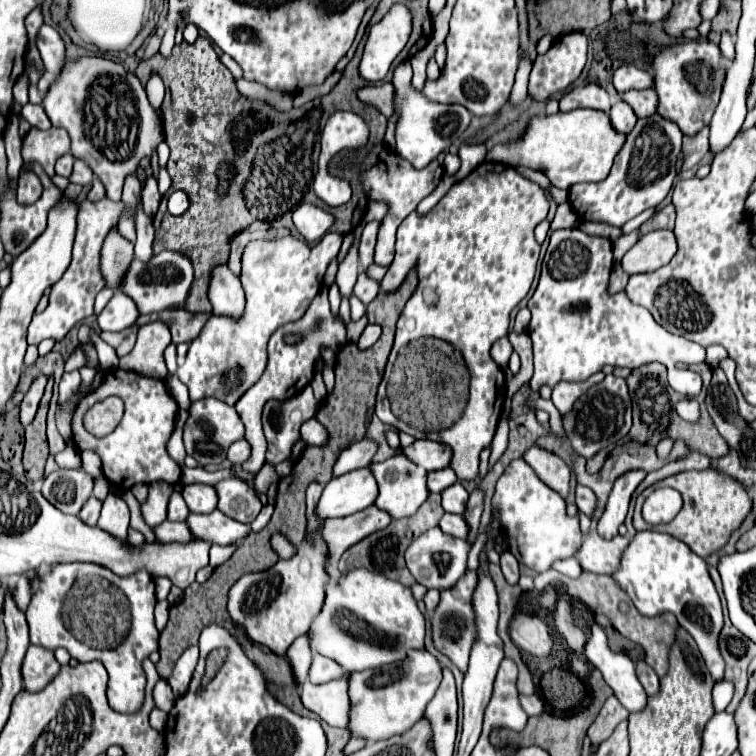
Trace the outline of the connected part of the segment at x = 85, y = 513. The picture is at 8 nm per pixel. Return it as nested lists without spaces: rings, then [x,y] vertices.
[[[91,496],[91,498],[85,502],[85,506],[81,508],[79,518],[81,518],[85,524],[95,526],[95,524],[97,524],[97,518],[99,518],[99,510],[101,510],[101,502],[99,502],[95,496]]]

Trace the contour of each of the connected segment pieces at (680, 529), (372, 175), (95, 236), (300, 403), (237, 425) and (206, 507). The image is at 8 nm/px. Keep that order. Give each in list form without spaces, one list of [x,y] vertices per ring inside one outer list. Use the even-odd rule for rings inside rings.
[[[689,470],[689,472],[681,472],[681,474],[675,474],[675,476],[669,476],[657,484],[653,484],[649,490],[645,490],[639,498],[637,498],[637,504],[635,504],[635,514],[633,514],[633,526],[635,530],[655,530],[655,532],[665,532],[665,534],[671,534],[679,540],[683,540],[695,554],[699,554],[701,558],[709,556],[711,552],[715,550],[721,550],[727,540],[729,540],[729,534],[731,530],[739,528],[743,518],[747,516],[747,512],[751,510],[751,498],[747,496],[747,490],[741,486],[739,480],[723,474],[723,472],[717,472],[717,470]],[[661,486],[671,486],[675,488],[681,496],[683,496],[683,508],[679,510],[679,514],[669,522],[669,524],[647,524],[647,522],[641,522],[641,502],[647,498],[649,490],[655,490],[655,488],[661,488]]]
[[[373,144],[365,152],[353,152],[345,154],[337,166],[337,170],[357,170],[359,172],[359,182],[363,186],[363,192],[369,200],[375,202],[385,202],[387,204],[387,214],[383,216],[379,224],[379,234],[377,234],[377,244],[375,244],[375,264],[379,266],[389,266],[395,256],[395,232],[403,218],[407,218],[417,204],[437,188],[442,179],[443,166],[435,160],[423,170],[415,170],[407,160],[403,160],[397,152],[387,150],[385,144]]]
[[[83,200],[81,202],[79,216],[77,216],[77,242],[73,244],[73,260],[69,268],[65,270],[65,274],[59,278],[59,282],[51,288],[47,308],[39,314],[33,314],[33,320],[29,324],[29,336],[27,336],[29,344],[37,346],[45,338],[61,342],[77,322],[93,314],[95,296],[105,288],[103,274],[99,270],[101,246],[107,234],[113,228],[117,228],[123,212],[125,212],[123,202],[111,202],[111,200],[99,200],[99,202]]]
[[[307,386],[297,396],[285,402],[267,402],[263,410],[263,428],[269,442],[265,464],[277,466],[291,458],[291,448],[299,440],[299,426],[317,414],[319,402]]]
[[[215,398],[197,400],[189,406],[189,418],[183,428],[183,444],[185,452],[193,456],[201,466],[207,464],[223,464],[227,456],[227,448],[243,438],[243,422],[233,406],[227,406],[225,402],[219,402]]]
[[[187,484],[181,490],[183,500],[191,512],[197,514],[209,514],[217,508],[217,494],[213,486],[207,484]]]

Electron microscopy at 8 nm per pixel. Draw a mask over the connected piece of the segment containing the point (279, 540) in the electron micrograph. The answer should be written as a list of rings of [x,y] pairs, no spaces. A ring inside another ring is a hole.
[[[275,533],[272,536],[271,545],[281,559],[291,558],[296,553],[298,548],[290,543],[287,538],[280,533]]]

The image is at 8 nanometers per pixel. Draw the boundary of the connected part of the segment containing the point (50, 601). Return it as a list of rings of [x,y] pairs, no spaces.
[[[57,564],[39,578],[39,588],[25,616],[31,644],[49,650],[67,648],[79,662],[101,660],[111,678],[109,696],[121,698],[127,694],[127,700],[109,700],[109,706],[117,712],[131,714],[143,704],[145,674],[141,662],[159,650],[159,630],[153,618],[155,604],[155,582],[147,570],[119,578],[107,568],[91,564]]]

